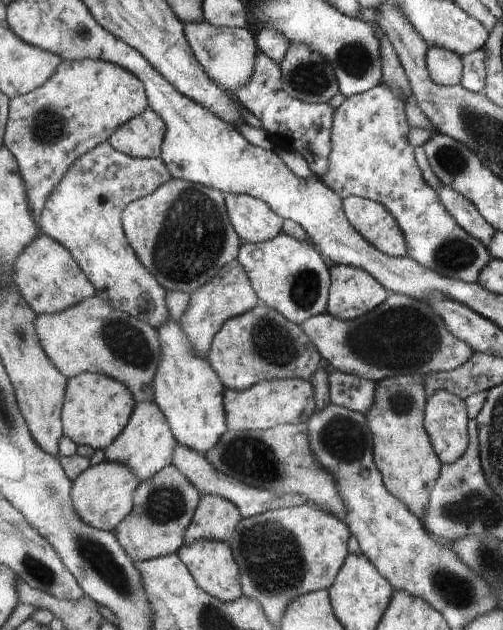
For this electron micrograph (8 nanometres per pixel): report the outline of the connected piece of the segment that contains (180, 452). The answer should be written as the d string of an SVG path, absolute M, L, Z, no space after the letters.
M177 443L175 447L175 453L173 453L173 461L171 461L183 475L189 483L193 483L202 495L217 495L217 497L223 497L223 499L229 499L233 505L237 507L242 513L243 518L252 517L253 515L259 515L259 513L265 513L271 509L281 509L281 507L292 507L299 505L309 504L309 501L303 497L303 495L281 495L281 497L275 497L273 491L265 491L265 489L257 489L257 487L249 487L245 483L232 479L223 473L217 471L215 467L197 451L186 447L183 443Z

